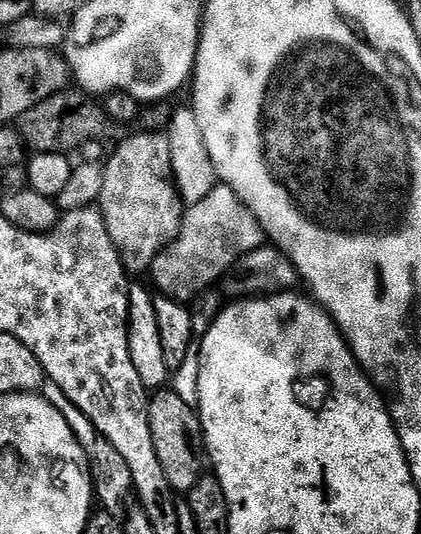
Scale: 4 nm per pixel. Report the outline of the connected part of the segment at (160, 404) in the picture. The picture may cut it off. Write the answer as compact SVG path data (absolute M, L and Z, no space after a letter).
M157 391L152 394L149 403L151 439L155 443L155 455L159 455L159 463L163 463L163 475L167 475L174 494L187 495L197 486L207 469L205 438L196 408L190 402L188 405L179 394L169 392Z

